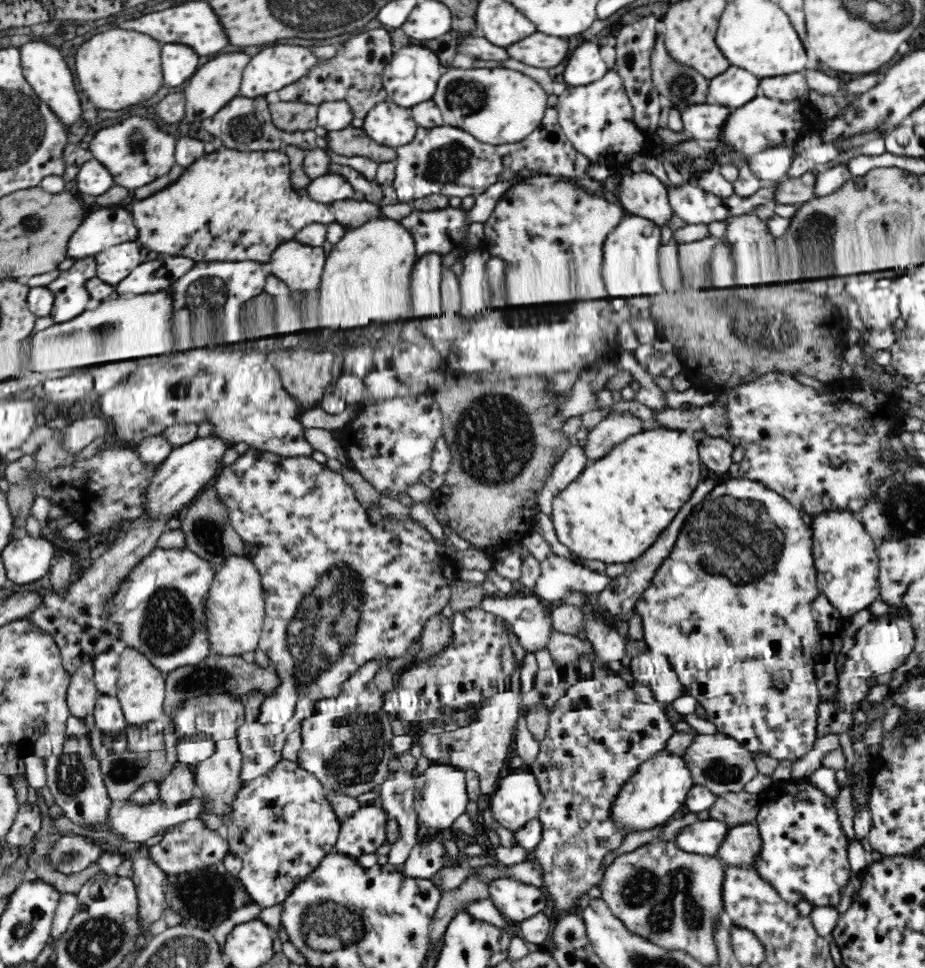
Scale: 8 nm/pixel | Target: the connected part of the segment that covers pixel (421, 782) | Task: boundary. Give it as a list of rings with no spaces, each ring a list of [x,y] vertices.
[[[432,763],[422,774],[415,778],[414,808],[419,822],[439,831],[451,828],[460,814],[466,812],[467,796],[465,774],[456,767]]]

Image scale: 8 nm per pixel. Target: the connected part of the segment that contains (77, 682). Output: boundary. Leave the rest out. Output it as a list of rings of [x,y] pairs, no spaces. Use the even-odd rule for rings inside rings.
[[[84,660],[82,664],[71,673],[71,681],[67,690],[67,705],[71,716],[85,718],[93,714],[99,697],[94,682],[94,667],[91,660]]]

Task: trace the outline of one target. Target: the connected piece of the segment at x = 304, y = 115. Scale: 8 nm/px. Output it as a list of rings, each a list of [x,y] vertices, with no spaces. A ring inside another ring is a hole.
[[[279,101],[270,103],[272,123],[284,131],[314,131],[318,105],[307,102]]]

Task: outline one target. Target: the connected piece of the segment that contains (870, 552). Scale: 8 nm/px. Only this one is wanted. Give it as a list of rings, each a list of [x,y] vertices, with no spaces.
[[[828,509],[817,515],[812,517],[811,526],[817,585],[832,606],[849,619],[856,612],[868,609],[878,598],[880,583],[876,545],[859,516],[850,509]]]

